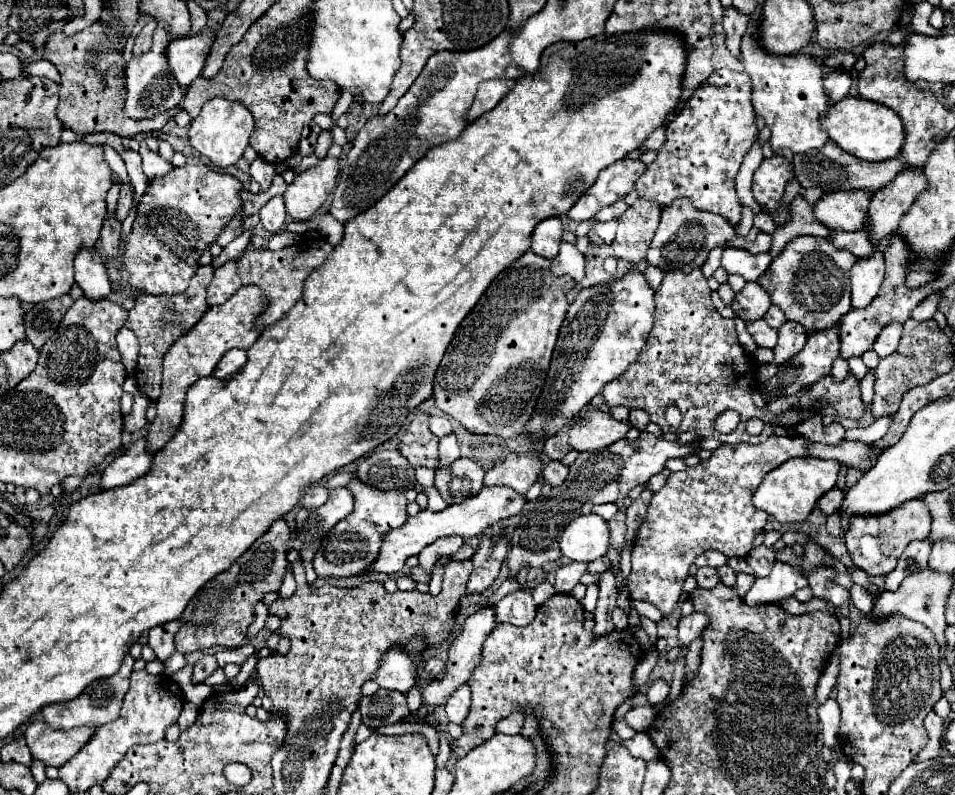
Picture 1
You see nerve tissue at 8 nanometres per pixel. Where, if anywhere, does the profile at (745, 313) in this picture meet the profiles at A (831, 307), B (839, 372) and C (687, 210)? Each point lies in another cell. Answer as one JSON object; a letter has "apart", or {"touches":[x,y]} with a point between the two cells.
{"A":{"touches":[765,291]},"B":"apart","C":"apart"}

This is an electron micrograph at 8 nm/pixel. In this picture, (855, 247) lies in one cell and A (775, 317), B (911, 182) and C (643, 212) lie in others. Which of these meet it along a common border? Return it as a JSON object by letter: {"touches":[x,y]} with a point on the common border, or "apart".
{"A":"apart","B":{"touches":[868,239]},"C":"apart"}

